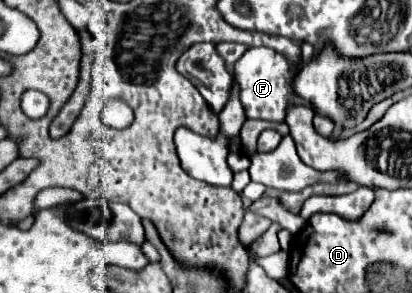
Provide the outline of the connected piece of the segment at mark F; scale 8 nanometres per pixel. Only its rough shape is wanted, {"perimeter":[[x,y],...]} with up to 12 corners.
{"perimeter":[[248,48],[234,76],[248,118],[282,122],[290,88],[288,60]]}

